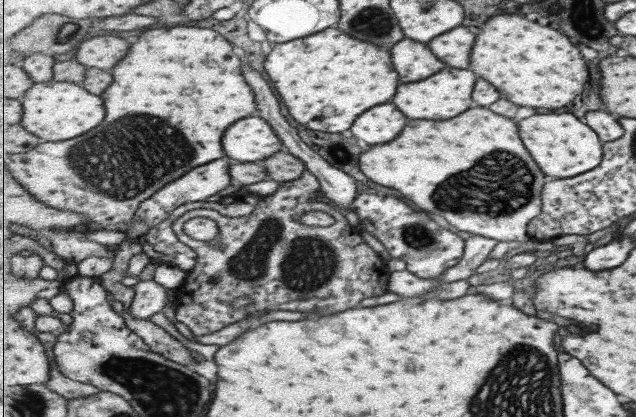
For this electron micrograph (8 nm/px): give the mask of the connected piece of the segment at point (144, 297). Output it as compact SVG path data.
M137 275L139 281L133 287L134 299L128 309L136 319L149 319L155 313L159 313L167 301L172 301L174 293L155 281L143 281L141 275Z

